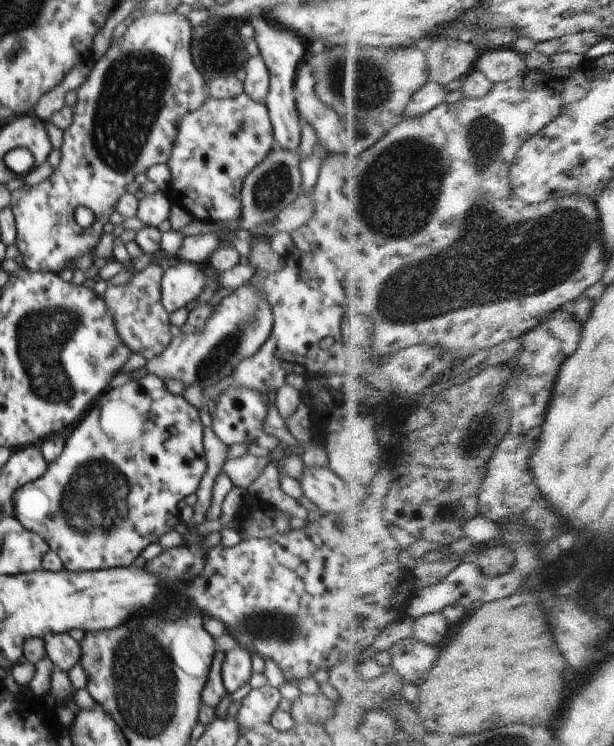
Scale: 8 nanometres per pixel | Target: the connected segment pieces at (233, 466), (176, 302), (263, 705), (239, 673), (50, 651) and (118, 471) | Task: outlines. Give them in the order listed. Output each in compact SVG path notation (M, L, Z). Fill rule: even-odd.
M248 454L241 458L227 459L222 471L230 477L234 486L248 489L252 481L262 474L270 460L271 456L256 457Z
M184 260L179 261L179 264L174 264L166 272L163 272L161 280L162 305L169 314L180 310L180 308L191 308L191 302L197 300L200 294L206 290L206 286L208 286L206 276L202 274L202 270L200 270L197 264L192 264Z
M269 685L252 689L239 702L240 709L236 714L238 726L250 730L260 724L270 723L270 718L278 710L282 698L280 690Z
M242 646L225 653L221 665L221 678L225 690L230 694L240 690L250 682L252 676L252 660L250 653Z
M68 633L50 635L45 639L46 657L50 658L54 667L68 673L81 658L80 644Z
M142 376L138 380L130 380L128 384L108 389L96 400L94 408L88 410L88 414L80 420L80 424L74 428L74 432L68 436L62 454L55 462L47 464L46 473L34 482L27 483L14 492L12 504L18 523L30 532L40 534L50 549L61 559L64 569L68 571L92 571L115 567L128 567L150 544L158 543L164 534L174 531L176 525L182 522L181 510L178 502L190 494L195 494L207 469L204 455L204 426L200 420L200 412L192 404L189 404L182 395L174 395L168 392L163 380L154 376Z

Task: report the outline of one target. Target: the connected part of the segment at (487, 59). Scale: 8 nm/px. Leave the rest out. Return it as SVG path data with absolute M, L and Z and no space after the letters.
M513 47L484 52L476 68L495 84L515 80L519 75L530 72L526 58Z

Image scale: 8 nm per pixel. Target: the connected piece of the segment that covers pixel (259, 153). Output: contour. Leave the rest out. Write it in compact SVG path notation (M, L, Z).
M245 93L226 100L208 100L197 110L188 112L178 124L178 136L172 146L172 154L167 165L170 168L170 184L166 190L171 205L187 209L202 223L232 222L241 216L241 192L244 178L264 161L276 145L269 111L262 102L250 100Z

